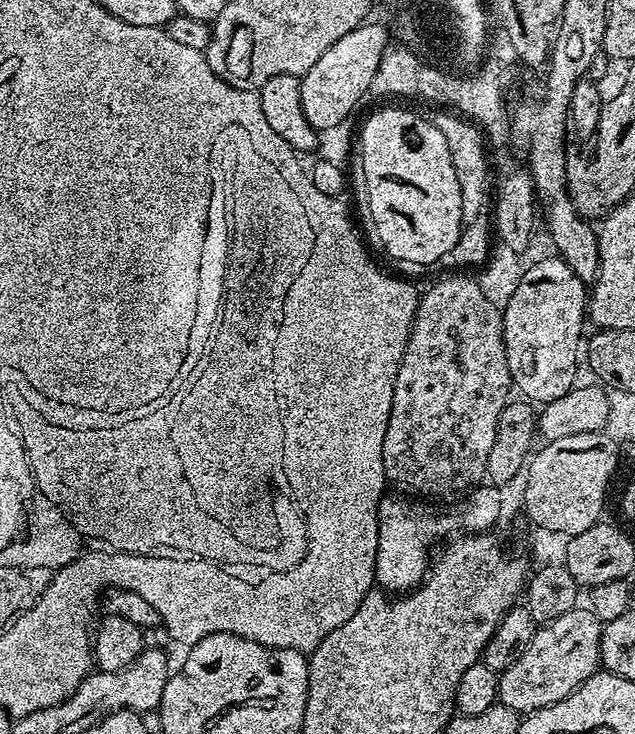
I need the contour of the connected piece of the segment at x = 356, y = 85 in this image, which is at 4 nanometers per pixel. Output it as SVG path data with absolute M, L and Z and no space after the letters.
M365 22L359 28L342 34L342 38L338 38L338 42L334 42L334 46L330 46L330 50L326 50L326 54L322 54L322 58L318 58L318 62L314 62L314 66L310 66L310 70L306 70L300 77L300 102L306 122L310 122L312 128L335 130L343 119L355 113L356 103L364 95L369 95L372 87L372 75L376 72L380 65L380 58L390 44L389 29L383 23L382 25L372 23Z

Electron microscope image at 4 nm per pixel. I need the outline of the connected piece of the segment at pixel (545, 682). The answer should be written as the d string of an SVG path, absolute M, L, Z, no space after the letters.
M587 607L571 608L562 618L554 618L548 624L541 624L536 629L534 638L522 650L522 654L509 666L505 672L499 673L498 700L507 708L527 714L536 712L539 708L550 706L554 702L562 702L586 678L590 678L601 667L600 663L600 629L602 622Z

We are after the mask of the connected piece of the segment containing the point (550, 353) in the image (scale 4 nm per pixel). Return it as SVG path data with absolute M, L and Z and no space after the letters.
M553 258L553 260L540 260L537 264L530 263L523 269L521 274L521 280L518 282L517 289L514 290L514 294L510 296L510 300L507 305L502 309L504 314L504 345L506 346L506 362L508 363L508 369L512 375L512 383L515 391L525 401L531 402L536 406L543 406L554 402L558 398L565 396L569 390L577 383L576 380L576 351L581 351L582 348L582 336L580 340L580 331L583 330L584 324L586 325L586 284L578 278L578 274L574 274L574 270L570 270L570 266L565 260L559 258Z

